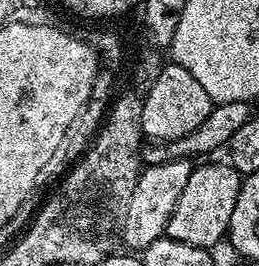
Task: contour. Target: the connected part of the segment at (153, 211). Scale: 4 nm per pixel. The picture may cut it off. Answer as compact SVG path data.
M191 159L167 160L161 164L149 164L136 177L136 184L132 187L132 193L127 202L124 203L122 219L118 225L118 236L123 247L128 250L143 250L149 248L156 240L161 239L168 231L168 219L174 212L174 206L178 202L178 194L182 194L182 186L190 178L194 164Z

